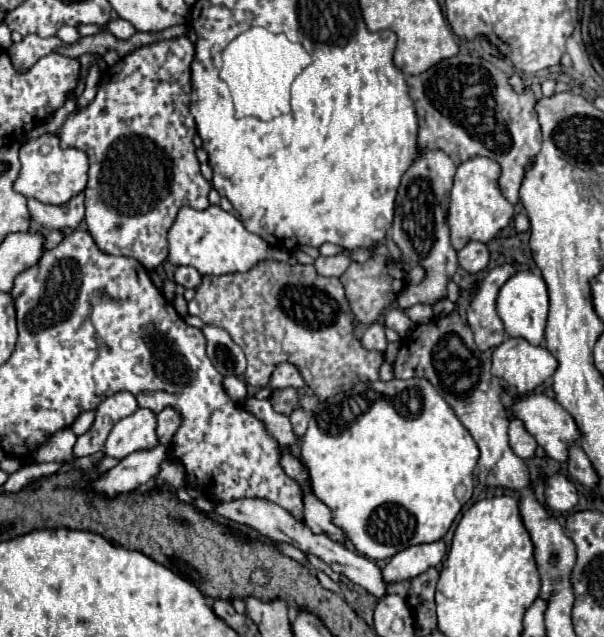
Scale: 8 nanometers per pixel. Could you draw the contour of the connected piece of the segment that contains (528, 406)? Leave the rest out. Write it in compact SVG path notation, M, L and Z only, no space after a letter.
M528 394L526 398L518 398L516 404L508 410L508 416L520 418L526 430L548 452L548 456L558 462L568 462L568 448L572 448L572 444L580 444L582 440L582 432L572 420L572 416L554 398L548 398L546 394Z

